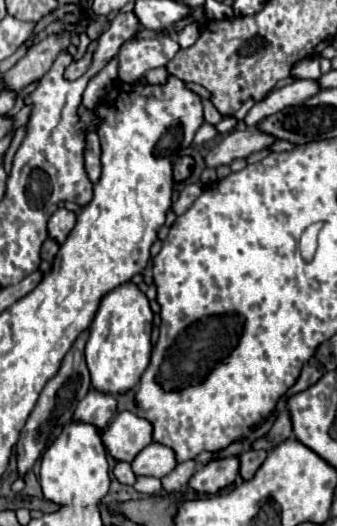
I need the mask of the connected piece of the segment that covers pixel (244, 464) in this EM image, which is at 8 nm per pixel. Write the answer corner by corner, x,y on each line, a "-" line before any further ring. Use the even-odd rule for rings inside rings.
249,449
247,453
243,453
243,455
239,457
239,463
241,463
241,469
239,469
241,479
243,479
243,481
251,479
251,477
255,475
255,471
261,467
261,463
265,461
265,457
267,457
267,451

